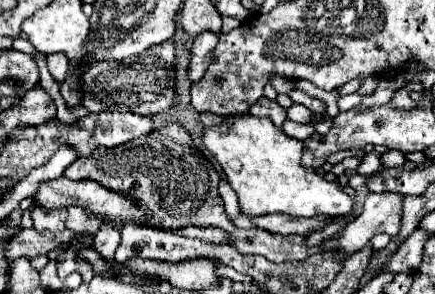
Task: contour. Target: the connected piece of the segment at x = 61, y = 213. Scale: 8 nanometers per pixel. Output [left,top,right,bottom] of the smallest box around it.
[32,206,66,232]

